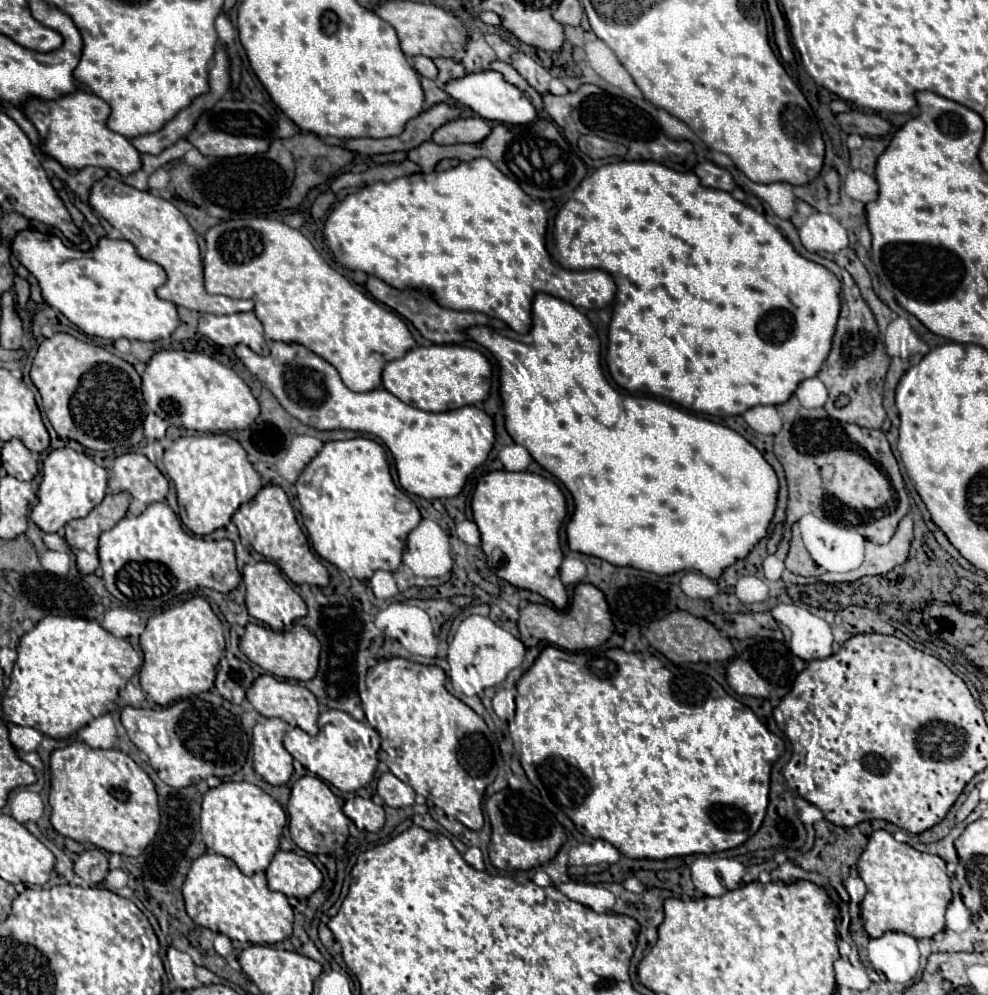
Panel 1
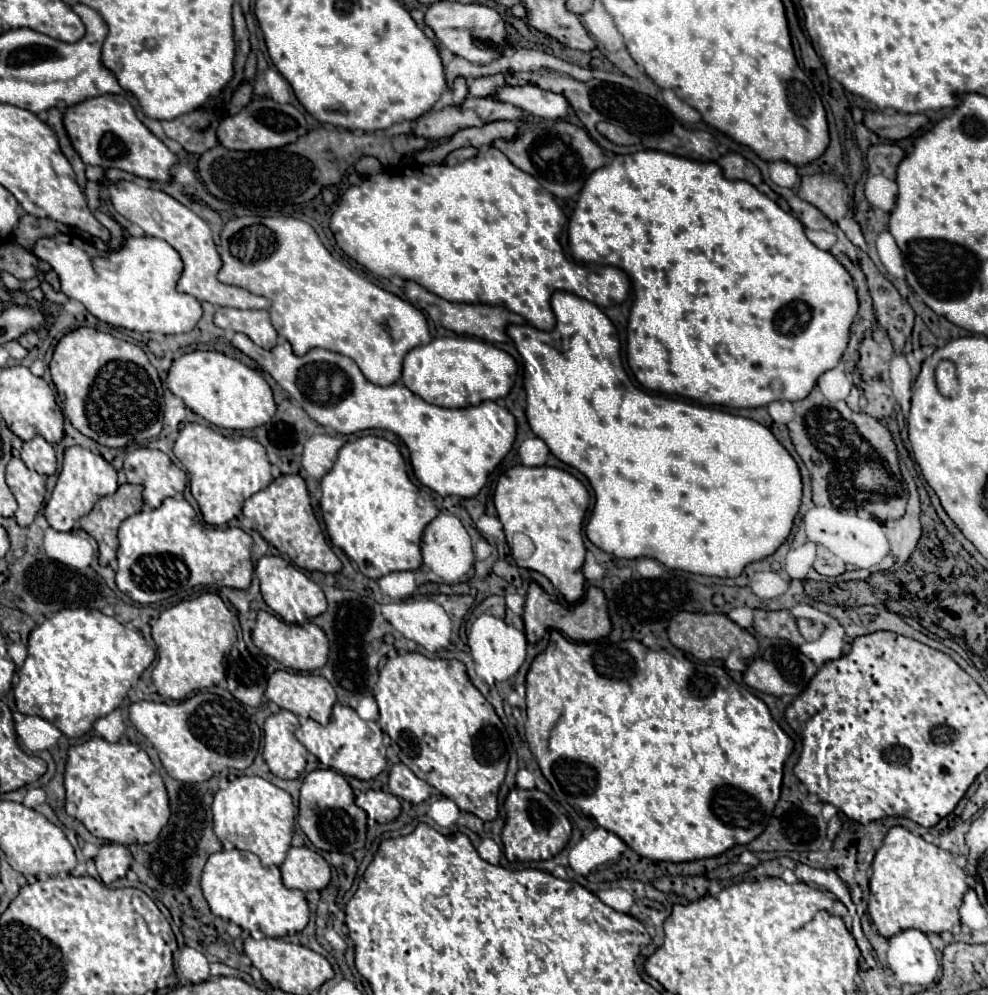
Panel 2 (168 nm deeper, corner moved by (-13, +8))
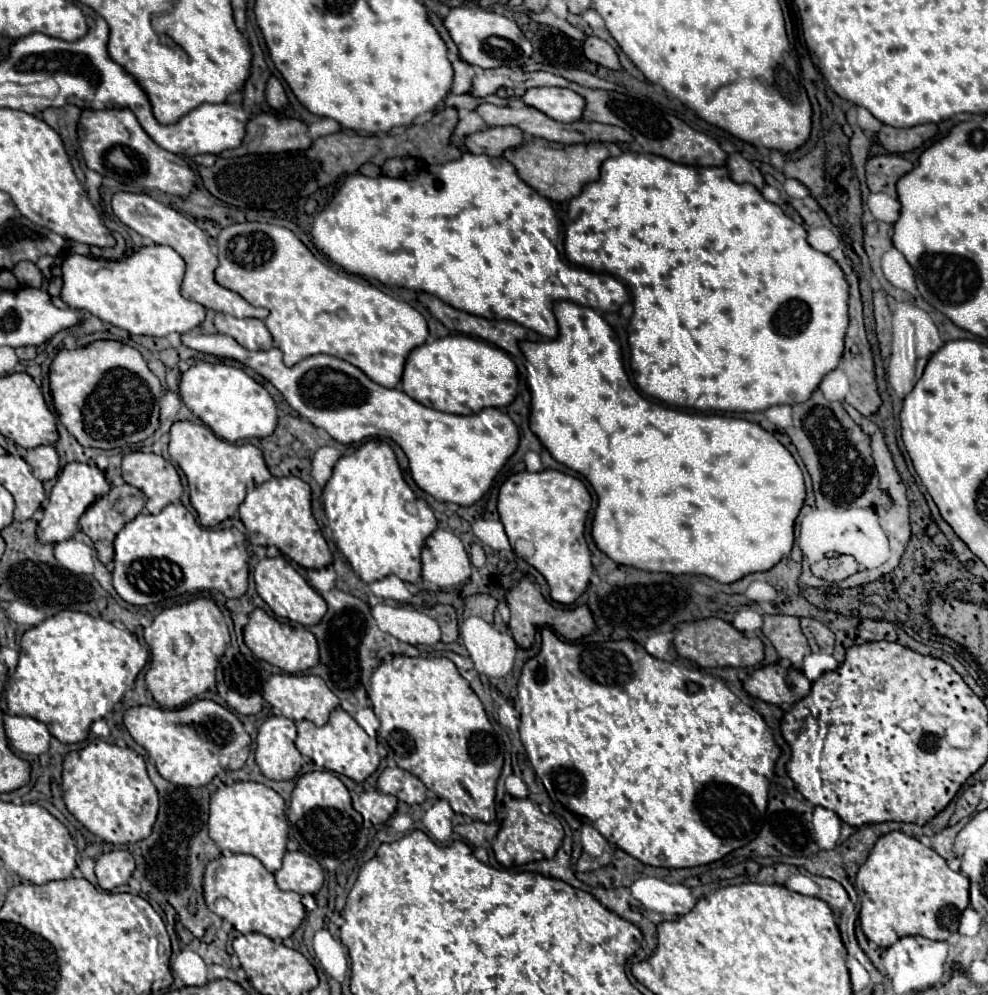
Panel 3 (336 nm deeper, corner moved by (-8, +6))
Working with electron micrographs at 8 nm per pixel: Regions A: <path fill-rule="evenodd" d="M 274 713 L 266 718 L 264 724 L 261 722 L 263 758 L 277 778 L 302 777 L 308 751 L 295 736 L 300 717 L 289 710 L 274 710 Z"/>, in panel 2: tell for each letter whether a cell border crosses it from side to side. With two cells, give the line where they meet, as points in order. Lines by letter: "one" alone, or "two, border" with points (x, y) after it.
A: one

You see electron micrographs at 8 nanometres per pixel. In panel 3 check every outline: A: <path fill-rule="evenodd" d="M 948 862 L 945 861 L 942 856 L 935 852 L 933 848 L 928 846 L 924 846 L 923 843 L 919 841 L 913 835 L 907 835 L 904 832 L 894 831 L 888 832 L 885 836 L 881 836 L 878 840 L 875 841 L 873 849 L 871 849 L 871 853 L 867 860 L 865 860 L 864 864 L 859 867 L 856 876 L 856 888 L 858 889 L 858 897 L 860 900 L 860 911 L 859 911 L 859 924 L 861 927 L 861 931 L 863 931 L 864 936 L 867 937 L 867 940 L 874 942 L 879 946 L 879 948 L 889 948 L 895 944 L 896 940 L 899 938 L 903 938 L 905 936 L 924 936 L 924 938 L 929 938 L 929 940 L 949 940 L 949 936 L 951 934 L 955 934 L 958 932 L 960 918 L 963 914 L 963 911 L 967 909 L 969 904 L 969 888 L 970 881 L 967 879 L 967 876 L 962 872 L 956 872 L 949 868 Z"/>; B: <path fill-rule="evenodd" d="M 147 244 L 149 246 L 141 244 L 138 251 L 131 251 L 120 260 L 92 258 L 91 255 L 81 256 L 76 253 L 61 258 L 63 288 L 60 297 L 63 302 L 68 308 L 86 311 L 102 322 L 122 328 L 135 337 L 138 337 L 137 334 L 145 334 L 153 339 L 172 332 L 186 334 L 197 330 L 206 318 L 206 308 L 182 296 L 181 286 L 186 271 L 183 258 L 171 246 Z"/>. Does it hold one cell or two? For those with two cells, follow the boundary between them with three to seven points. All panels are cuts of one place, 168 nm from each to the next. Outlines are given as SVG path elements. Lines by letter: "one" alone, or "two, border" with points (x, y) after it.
A: one
B: one

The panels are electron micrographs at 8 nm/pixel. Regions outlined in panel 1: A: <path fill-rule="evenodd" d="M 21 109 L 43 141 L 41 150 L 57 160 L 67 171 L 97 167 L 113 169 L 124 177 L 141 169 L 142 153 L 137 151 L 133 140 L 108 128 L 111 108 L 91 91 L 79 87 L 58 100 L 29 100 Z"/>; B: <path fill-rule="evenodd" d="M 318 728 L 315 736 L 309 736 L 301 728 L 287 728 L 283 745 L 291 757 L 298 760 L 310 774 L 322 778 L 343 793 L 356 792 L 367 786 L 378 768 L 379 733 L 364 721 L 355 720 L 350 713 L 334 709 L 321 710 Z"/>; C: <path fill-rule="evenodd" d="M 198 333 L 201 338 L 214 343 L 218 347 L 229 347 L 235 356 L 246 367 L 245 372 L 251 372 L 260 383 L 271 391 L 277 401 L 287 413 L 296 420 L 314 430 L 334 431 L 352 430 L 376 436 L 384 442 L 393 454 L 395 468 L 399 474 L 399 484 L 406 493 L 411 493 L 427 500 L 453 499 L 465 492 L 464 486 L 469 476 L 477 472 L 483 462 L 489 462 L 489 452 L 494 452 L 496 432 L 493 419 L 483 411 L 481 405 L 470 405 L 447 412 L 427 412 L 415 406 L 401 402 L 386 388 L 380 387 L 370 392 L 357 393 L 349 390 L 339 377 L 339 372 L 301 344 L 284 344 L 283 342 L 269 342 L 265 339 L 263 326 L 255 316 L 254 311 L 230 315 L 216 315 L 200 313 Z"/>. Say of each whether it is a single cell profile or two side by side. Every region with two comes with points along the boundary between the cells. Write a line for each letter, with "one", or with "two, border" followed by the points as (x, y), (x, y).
A: one
B: one
C: two, border (269, 342), (269, 349), (266, 355), (256, 353), (243, 343), (237, 343), (231, 348)

